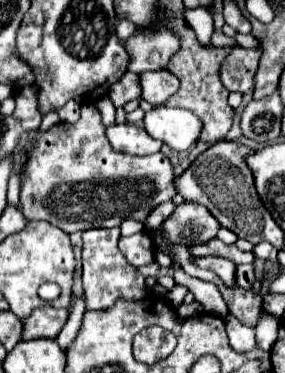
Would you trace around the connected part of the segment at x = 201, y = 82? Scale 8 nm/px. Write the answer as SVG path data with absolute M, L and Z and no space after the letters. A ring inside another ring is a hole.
M175 20L175 22L171 22L171 28L181 38L183 44L181 44L179 54L175 54L175 58L167 70L179 78L181 88L173 98L167 100L167 106L191 110L203 124L199 140L209 142L209 144L219 142L225 138L225 134L229 132L229 128L233 124L233 110L227 106L229 92L223 88L223 84L219 80L219 62L223 62L223 58L231 52L231 48L215 48L215 46L201 48L201 44L195 38L195 32L185 22Z

